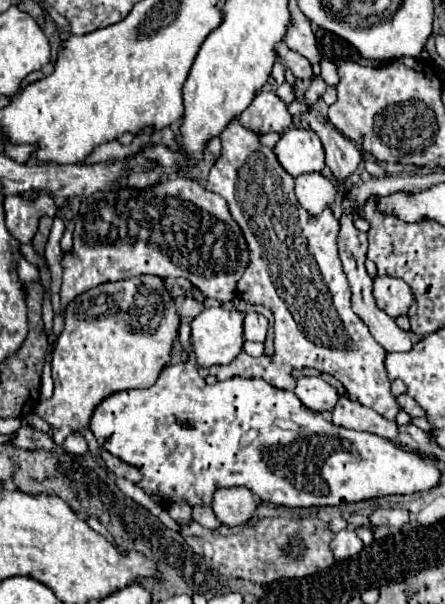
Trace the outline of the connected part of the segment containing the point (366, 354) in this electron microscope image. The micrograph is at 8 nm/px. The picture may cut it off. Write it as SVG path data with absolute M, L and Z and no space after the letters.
M233 117L221 133L221 157L209 171L209 179L205 189L211 193L219 193L231 211L231 217L243 231L249 249L249 263L245 265L243 277L237 281L237 291L241 291L241 299L247 303L265 305L271 309L275 321L275 351L273 357L261 355L251 357L243 351L229 363L229 365L213 365L207 369L209 375L215 375L219 381L229 377L261 377L267 383L287 389L287 381L293 369L301 367L315 367L321 373L329 373L339 379L353 401L359 399L365 407L375 409L385 419L395 419L399 413L399 405L395 403L395 395L391 393L391 383L385 371L385 355L383 347L373 339L367 325L353 313L351 309L351 291L347 277L343 275L343 267L337 253L337 233L339 221L335 219L331 207L325 207L321 215L309 215L295 197L295 179L281 167L271 147L261 143L261 135L243 127L239 117Z

